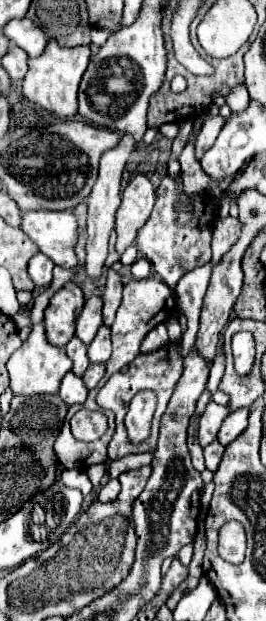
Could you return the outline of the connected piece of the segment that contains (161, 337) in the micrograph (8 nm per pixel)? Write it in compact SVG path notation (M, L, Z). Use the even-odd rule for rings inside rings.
M158 324L158 326L156 326L154 330L150 330L150 334L146 334L146 338L142 340L142 354L160 350L160 348L166 346L166 344L170 344L166 326L164 326L164 324Z

